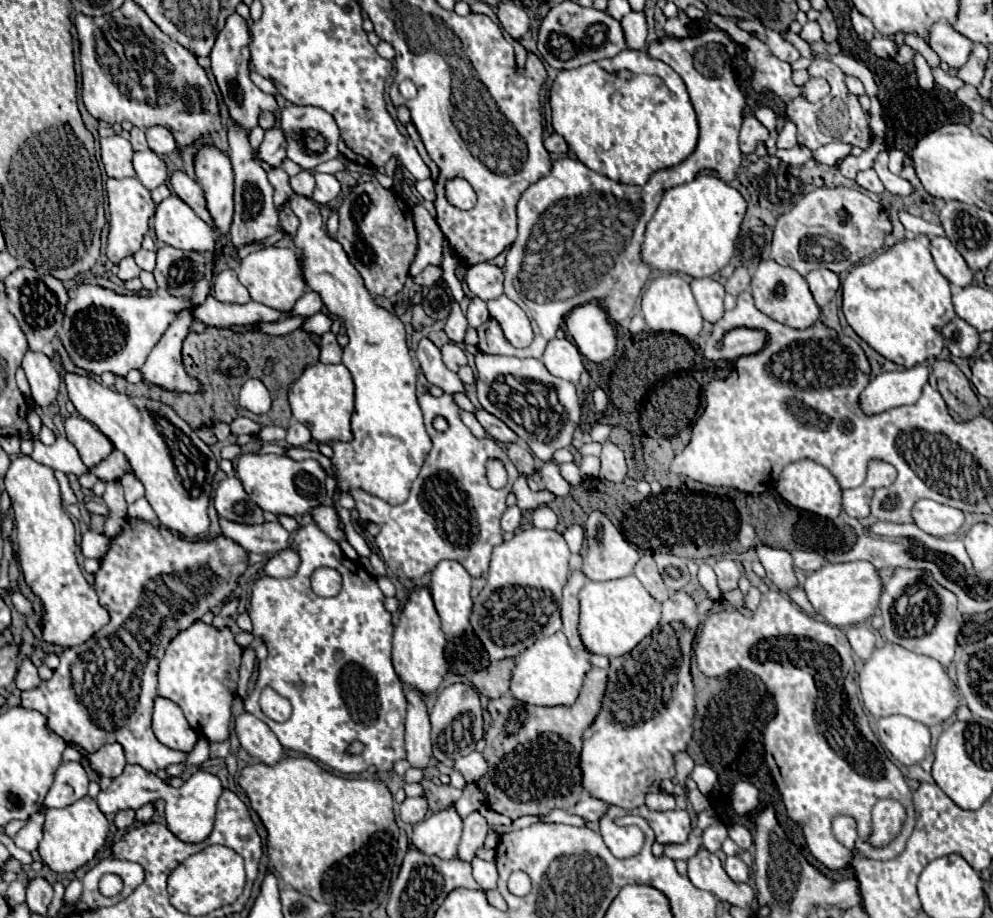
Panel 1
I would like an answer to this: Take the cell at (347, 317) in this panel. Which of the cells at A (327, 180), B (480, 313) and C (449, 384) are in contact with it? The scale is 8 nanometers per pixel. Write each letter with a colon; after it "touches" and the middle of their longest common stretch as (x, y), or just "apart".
A: touches (314, 201)
B: apart
C: touches (415, 361)

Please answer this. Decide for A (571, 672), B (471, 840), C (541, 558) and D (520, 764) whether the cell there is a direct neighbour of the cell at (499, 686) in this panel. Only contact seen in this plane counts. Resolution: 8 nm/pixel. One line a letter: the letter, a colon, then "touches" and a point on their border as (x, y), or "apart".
A: touches (510, 675)
B: apart
C: touches (501, 659)
D: touches (497, 697)

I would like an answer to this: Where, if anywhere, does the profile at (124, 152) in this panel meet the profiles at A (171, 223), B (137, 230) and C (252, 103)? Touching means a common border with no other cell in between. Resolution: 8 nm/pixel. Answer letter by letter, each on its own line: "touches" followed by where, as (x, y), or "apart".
A: apart
B: touches (122, 178)
C: apart

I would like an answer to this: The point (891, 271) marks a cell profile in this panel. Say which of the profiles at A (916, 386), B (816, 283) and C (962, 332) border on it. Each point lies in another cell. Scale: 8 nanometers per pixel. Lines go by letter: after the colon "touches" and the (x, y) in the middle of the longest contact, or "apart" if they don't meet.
A: touches (915, 365)
B: touches (840, 284)
C: touches (941, 329)

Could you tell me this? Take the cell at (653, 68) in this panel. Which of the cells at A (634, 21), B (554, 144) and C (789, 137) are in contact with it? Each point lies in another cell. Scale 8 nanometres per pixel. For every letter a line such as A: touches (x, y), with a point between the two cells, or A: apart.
A: touches (635, 48)
B: touches (562, 137)
C: apart

